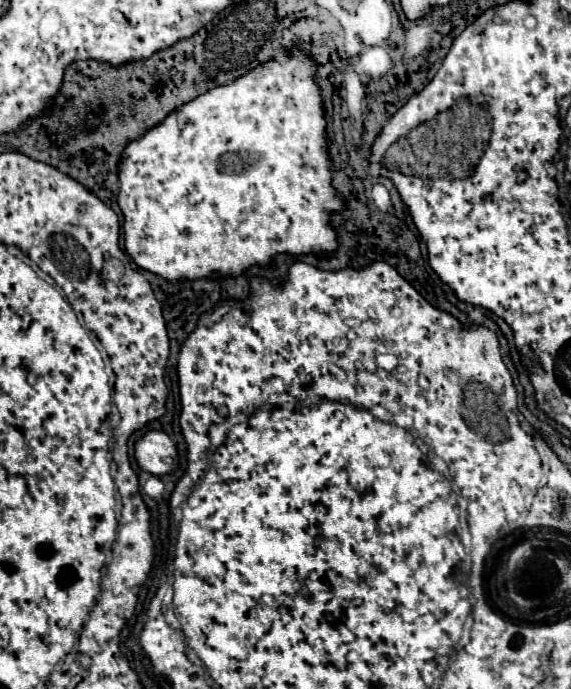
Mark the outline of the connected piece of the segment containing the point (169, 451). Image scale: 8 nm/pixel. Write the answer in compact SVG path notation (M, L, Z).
M151 430L135 444L135 458L141 470L165 476L177 468L177 446L165 432Z

